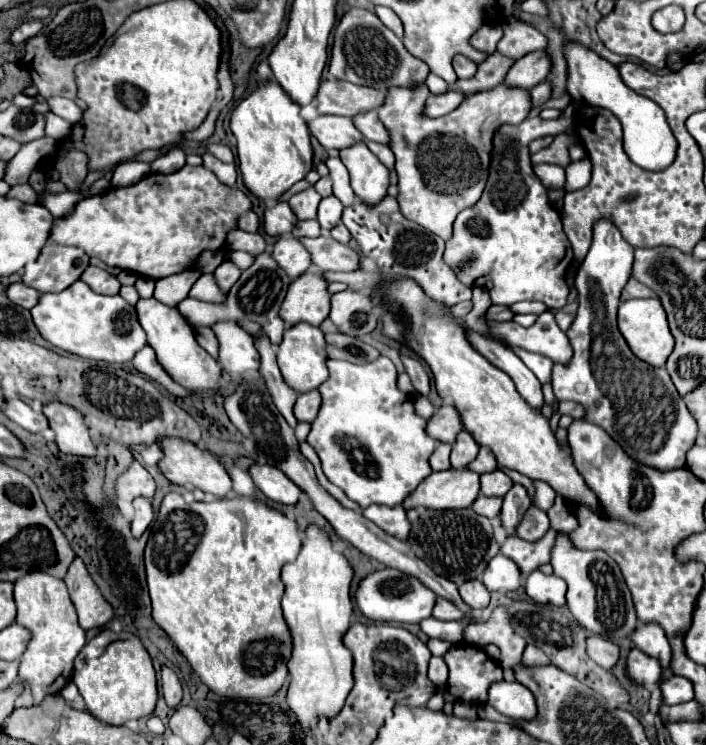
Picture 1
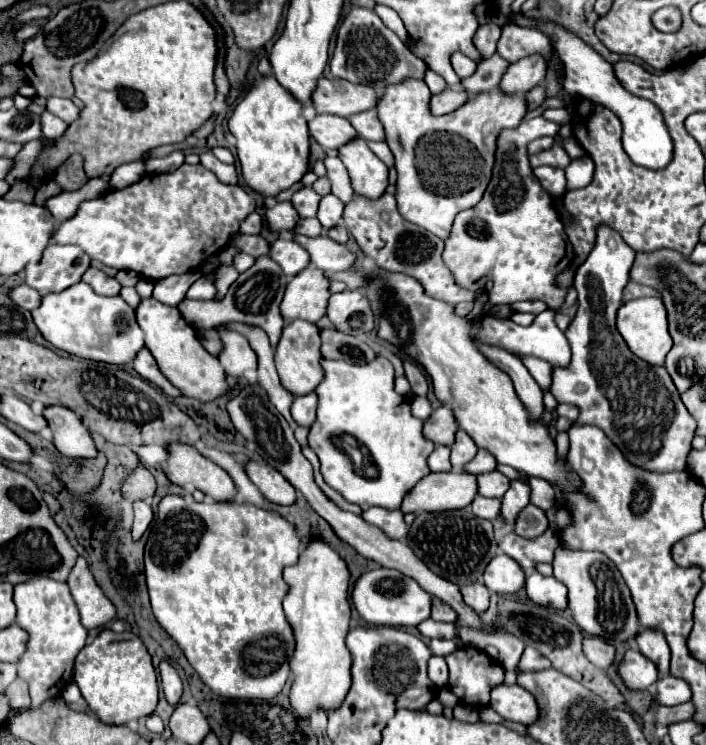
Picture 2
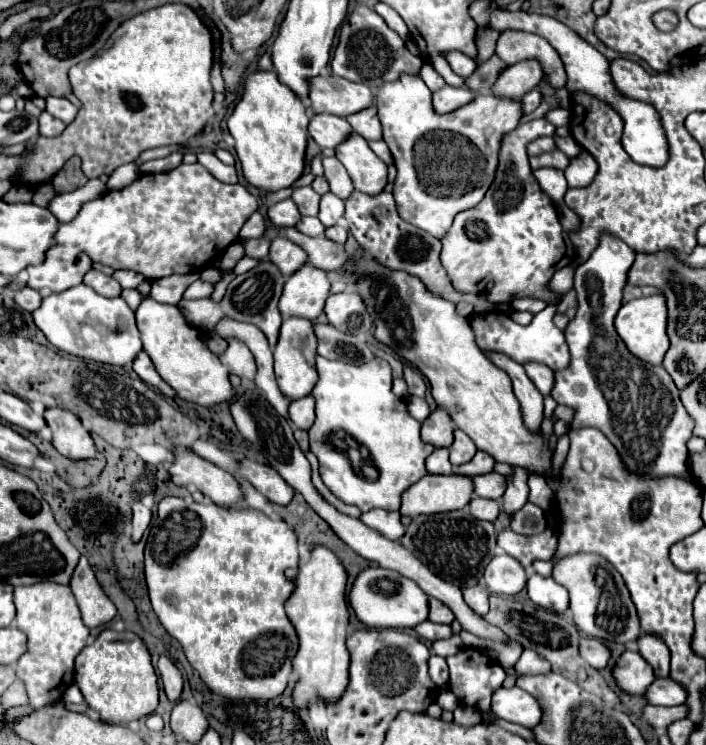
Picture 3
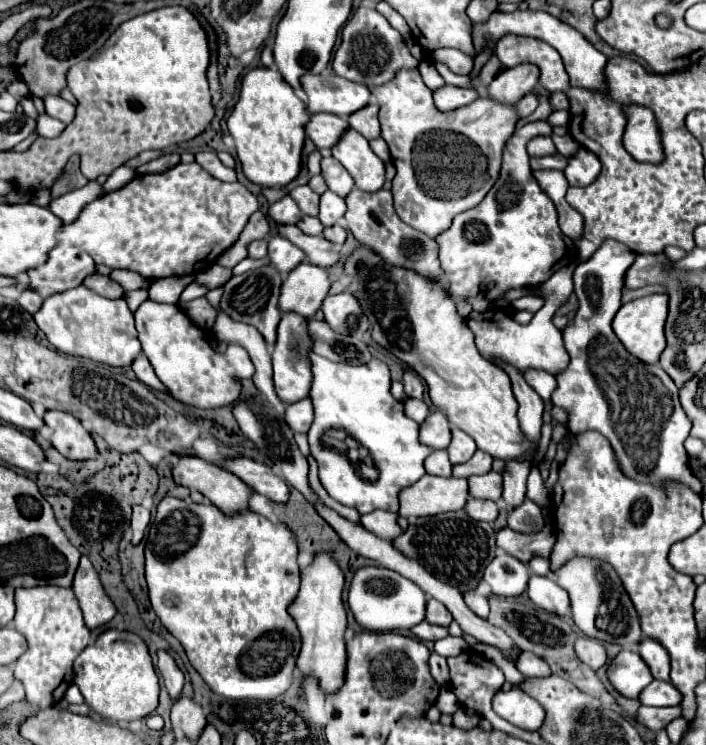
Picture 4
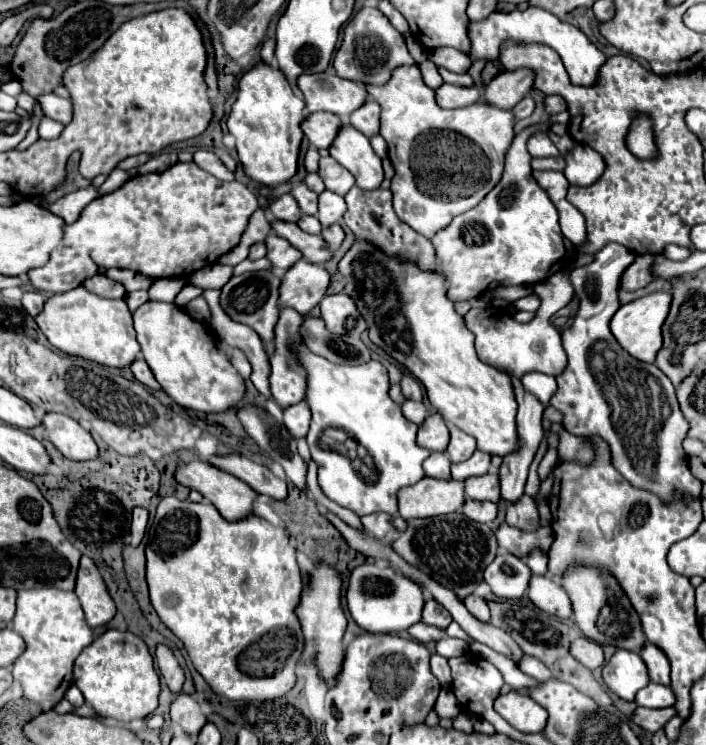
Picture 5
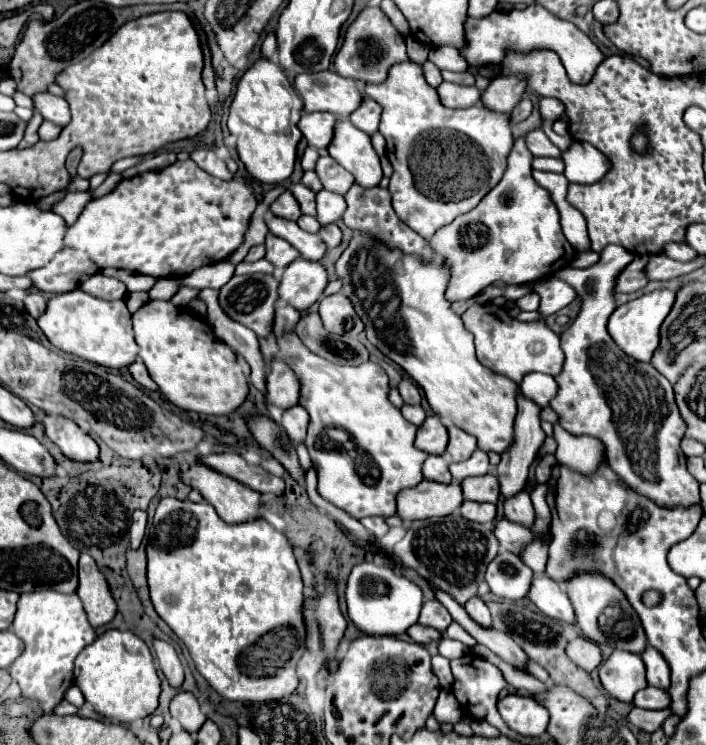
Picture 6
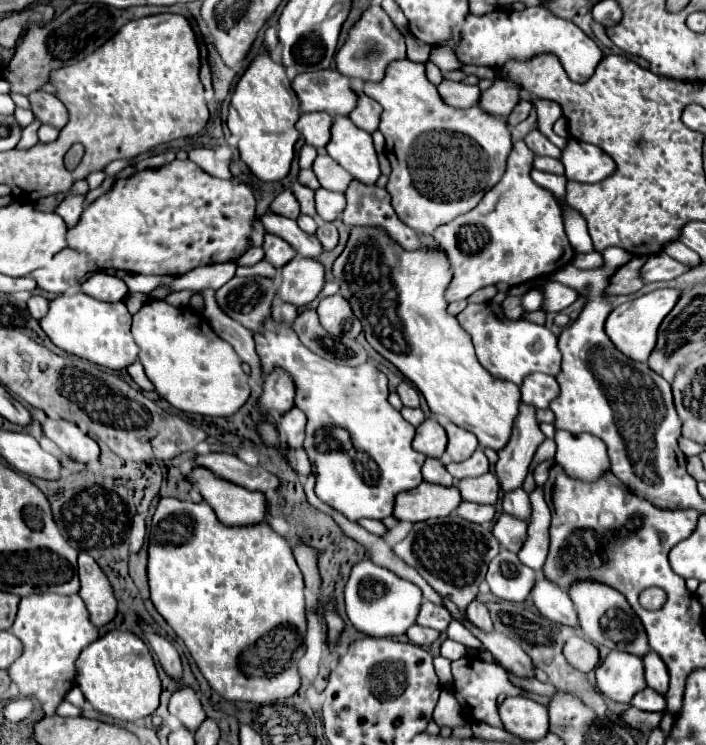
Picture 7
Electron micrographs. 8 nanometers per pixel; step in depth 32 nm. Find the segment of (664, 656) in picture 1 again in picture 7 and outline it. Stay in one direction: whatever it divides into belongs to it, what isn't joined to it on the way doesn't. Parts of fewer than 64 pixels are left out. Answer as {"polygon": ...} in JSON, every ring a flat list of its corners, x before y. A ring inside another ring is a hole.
{"polygon":[[648,652,644,656,644,676,646,676,646,686,656,690,658,694,666,694,668,690,668,670,664,662,658,658,656,652]]}

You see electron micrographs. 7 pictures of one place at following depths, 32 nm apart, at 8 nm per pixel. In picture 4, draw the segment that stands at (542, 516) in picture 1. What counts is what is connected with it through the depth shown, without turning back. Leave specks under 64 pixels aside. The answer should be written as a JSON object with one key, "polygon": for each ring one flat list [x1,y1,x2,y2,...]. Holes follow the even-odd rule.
{"polygon":[[524,498,516,510,508,510,508,526,518,532,538,532,544,526,544,518,540,514,540,506,534,504,530,498]]}

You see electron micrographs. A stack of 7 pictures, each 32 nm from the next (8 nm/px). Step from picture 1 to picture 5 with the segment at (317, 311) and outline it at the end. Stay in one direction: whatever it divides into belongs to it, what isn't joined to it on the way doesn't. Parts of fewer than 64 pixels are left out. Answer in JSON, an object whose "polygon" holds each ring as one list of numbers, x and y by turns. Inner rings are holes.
{"polygon":[[300,260,282,278,280,302,300,314,308,314,324,298,328,284,330,274,324,266,312,266,312,262]]}

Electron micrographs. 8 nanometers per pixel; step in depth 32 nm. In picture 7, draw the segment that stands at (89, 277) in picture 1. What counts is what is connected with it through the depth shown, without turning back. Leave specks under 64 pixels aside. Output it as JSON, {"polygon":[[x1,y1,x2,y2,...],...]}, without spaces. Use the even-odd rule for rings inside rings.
{"polygon":[[96,272,92,278,88,278,80,290,84,290,84,294,96,298,96,300,106,300,106,302,118,302,118,300,126,300,128,296,128,286,116,278,110,276,106,272]]}

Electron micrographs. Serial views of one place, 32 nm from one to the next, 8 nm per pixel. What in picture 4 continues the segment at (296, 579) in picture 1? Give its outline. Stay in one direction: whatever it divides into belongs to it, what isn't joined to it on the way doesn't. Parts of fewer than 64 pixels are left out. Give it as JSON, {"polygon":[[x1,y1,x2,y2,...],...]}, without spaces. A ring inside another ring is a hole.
{"polygon":[[318,554,314,562,302,570,300,578,302,578,300,594,290,606,290,614,296,620,302,634,302,650,296,660,296,666,304,674,316,678,326,692,332,692,338,690,338,686,344,682,344,668,346,668,346,646,344,646,346,610,342,604,344,574,328,554]]}

